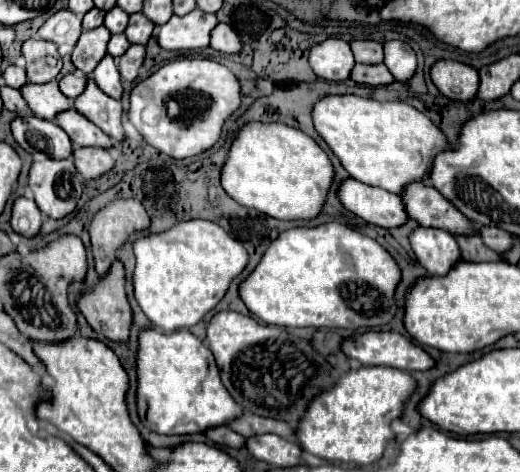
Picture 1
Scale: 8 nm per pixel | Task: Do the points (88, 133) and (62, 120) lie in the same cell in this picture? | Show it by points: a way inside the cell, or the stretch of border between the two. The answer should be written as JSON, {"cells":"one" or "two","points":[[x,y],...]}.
{"cells":"one","points":[[76,125]]}

